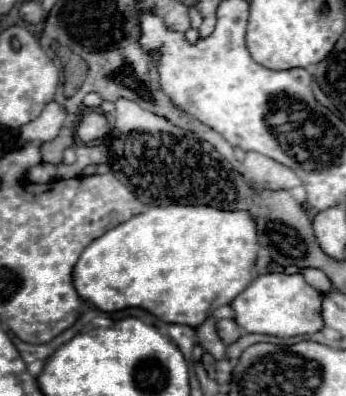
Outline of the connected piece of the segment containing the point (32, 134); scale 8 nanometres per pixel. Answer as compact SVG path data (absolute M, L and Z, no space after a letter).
M50 102L36 120L32 120L20 128L20 138L26 142L54 140L64 124L64 118L66 118L64 106L60 106L58 102Z

